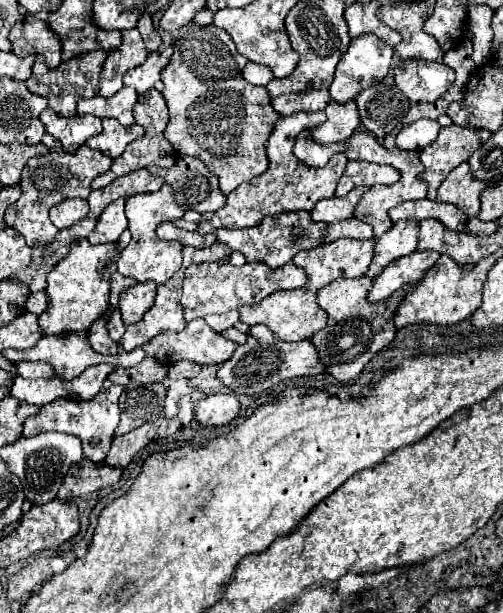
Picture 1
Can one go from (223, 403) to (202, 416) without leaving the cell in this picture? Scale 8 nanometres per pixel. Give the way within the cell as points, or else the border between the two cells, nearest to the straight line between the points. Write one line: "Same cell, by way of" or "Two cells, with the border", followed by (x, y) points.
Same cell, by way of (210, 406)

